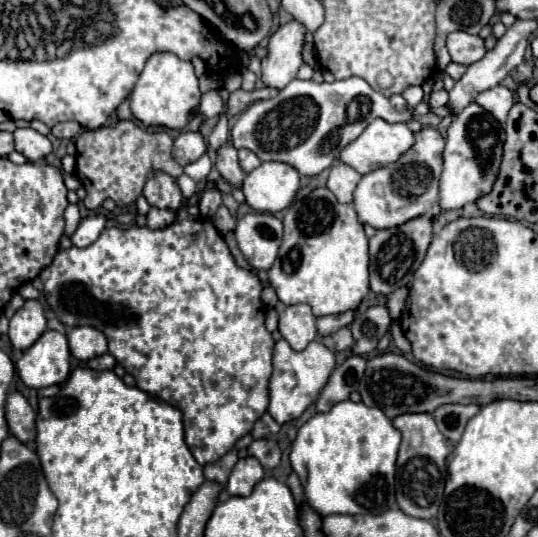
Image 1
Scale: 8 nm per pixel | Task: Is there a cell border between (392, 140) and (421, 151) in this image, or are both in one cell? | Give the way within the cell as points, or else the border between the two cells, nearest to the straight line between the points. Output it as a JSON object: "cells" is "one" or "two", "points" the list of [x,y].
{"cells":"two","points":[[361,175],[369,174],[378,168],[391,166],[393,163],[398,162],[414,146],[415,134]]}

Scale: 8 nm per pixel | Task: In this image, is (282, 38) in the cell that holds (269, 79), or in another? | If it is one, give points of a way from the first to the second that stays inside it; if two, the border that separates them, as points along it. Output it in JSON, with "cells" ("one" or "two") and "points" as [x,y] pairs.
{"cells":"one","points":[[273,59]]}

